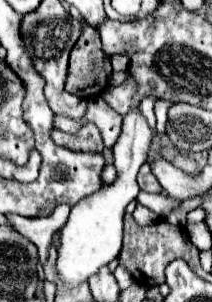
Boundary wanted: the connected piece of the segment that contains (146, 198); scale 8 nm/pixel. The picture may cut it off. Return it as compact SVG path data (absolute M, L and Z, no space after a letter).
M140 191L138 193L138 203L146 205L148 209L152 209L158 215L160 213L168 213L170 209L180 205L180 201L174 201L174 199L166 197L166 195L160 195L160 193L148 193L148 191Z

